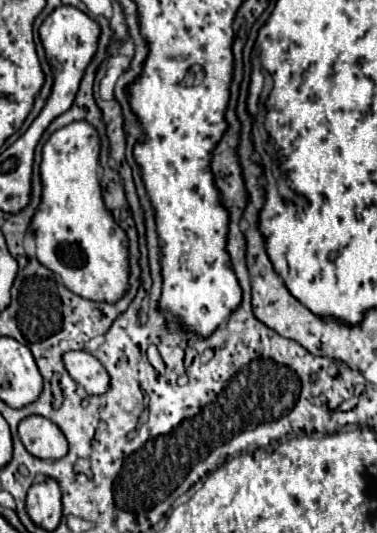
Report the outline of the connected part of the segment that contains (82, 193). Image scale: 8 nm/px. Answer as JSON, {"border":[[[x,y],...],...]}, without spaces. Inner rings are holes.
{"border":[[[75,121],[55,131],[43,147],[41,181],[43,199],[37,215],[33,217],[33,233],[37,243],[37,259],[57,273],[65,287],[89,301],[117,303],[129,291],[129,247],[127,233],[115,223],[113,215],[103,203],[101,179],[99,179],[99,151],[101,139],[93,125],[87,121]]]}

